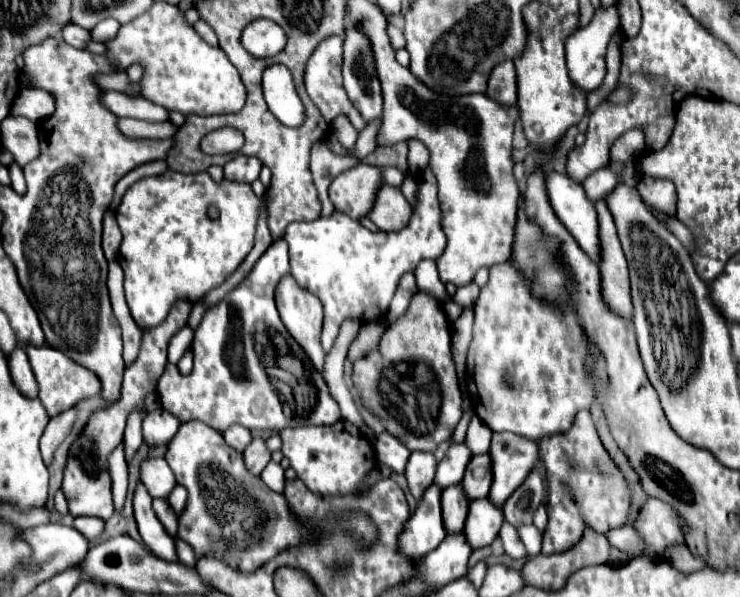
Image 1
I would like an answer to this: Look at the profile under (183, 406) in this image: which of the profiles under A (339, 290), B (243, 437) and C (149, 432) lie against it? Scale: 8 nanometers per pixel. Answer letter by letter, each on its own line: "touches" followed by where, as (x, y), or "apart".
A: touches (288, 254)
B: touches (237, 424)
C: touches (171, 415)

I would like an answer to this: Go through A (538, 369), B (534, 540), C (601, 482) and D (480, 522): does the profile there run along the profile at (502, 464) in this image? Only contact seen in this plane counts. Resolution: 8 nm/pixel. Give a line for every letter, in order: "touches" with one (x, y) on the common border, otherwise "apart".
A: touches (516, 434)
B: apart
C: touches (538, 451)
D: touches (493, 503)

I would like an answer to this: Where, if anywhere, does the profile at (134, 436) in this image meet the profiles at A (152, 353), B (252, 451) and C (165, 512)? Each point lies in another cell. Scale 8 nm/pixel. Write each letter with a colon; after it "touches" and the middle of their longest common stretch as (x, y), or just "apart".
A: touches (127, 419)
B: apart
C: apart

